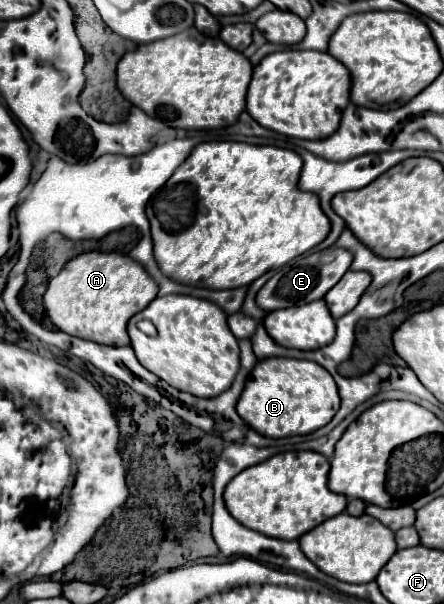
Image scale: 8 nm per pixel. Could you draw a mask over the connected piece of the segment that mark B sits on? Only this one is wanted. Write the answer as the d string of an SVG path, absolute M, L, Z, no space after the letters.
M272 357L258 361L252 369L236 411L256 433L280 439L290 435L308 435L324 427L336 415L338 407L338 387L324 367L304 359Z

